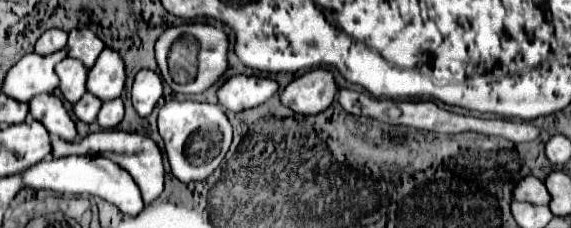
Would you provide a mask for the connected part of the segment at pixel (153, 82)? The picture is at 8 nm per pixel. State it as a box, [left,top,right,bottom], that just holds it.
[131,70,163,118]

